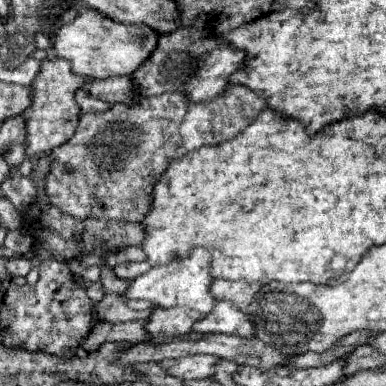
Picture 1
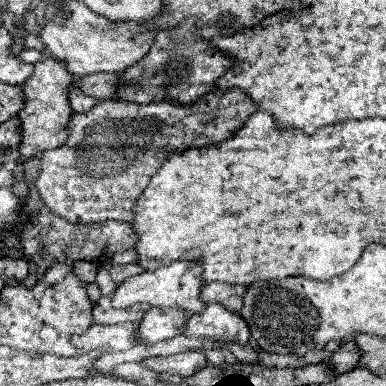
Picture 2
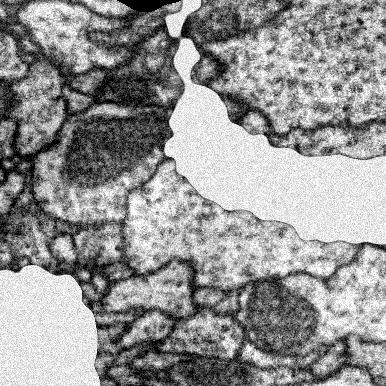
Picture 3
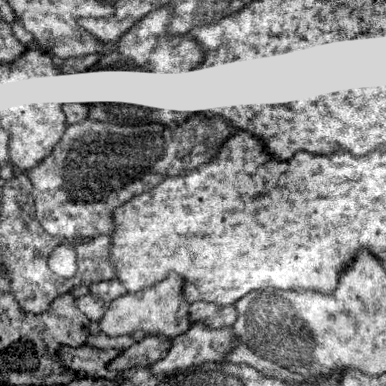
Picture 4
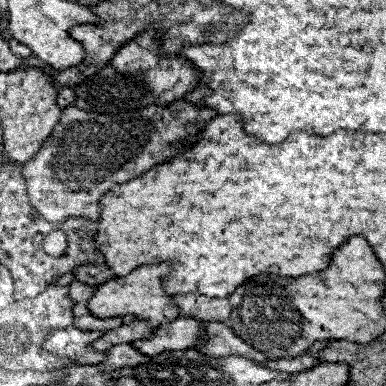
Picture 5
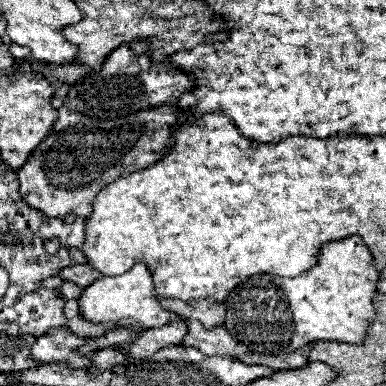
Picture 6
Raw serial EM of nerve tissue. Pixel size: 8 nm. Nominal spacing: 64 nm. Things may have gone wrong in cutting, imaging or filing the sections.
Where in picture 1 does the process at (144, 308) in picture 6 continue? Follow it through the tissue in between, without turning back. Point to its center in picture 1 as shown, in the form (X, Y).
(185, 283)

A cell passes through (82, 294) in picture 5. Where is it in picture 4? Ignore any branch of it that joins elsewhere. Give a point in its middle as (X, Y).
(88, 306)

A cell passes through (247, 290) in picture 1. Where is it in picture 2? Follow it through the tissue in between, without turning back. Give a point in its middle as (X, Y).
(229, 296)

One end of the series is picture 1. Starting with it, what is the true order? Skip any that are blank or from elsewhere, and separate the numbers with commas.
1, 2, 3, 4, 5, 6

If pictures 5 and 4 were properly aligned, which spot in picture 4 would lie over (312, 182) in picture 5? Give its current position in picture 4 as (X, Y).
(316, 198)

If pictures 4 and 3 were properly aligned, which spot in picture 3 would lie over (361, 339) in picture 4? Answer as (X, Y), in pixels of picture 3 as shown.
(355, 311)

